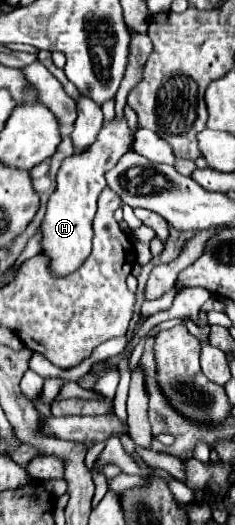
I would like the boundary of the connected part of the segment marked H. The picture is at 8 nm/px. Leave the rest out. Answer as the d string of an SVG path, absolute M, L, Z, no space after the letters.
M114 117L106 121L96 137L96 141L80 153L66 157L58 171L58 185L52 193L46 209L46 217L42 221L42 253L52 259L52 271L56 275L68 275L80 267L80 263L90 255L92 247L92 219L96 213L96 201L100 191L106 187L104 173L110 171L118 159L130 151L134 141L134 131L128 125L128 119Z

